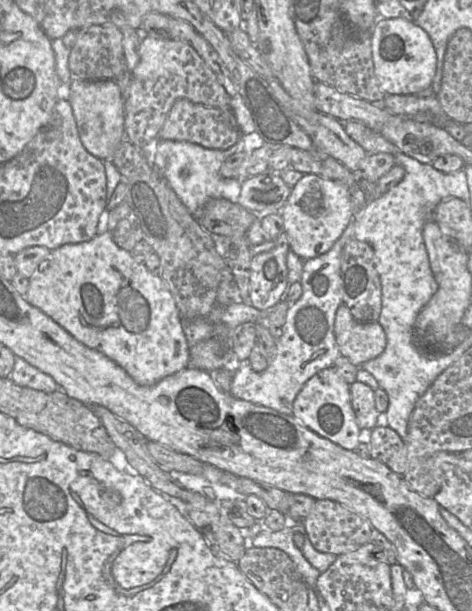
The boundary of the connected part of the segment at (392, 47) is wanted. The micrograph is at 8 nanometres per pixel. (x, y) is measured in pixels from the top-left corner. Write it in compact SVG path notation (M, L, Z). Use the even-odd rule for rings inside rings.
M379 18L371 38L374 73L381 89L390 95L417 95L428 89L436 73L437 57L429 35L414 22Z

